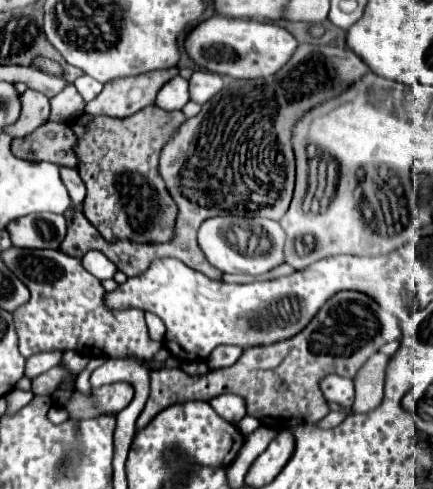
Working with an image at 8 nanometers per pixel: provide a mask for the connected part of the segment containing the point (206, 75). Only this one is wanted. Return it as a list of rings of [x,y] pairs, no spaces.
[[[194,71],[192,77],[188,79],[190,99],[200,105],[206,103],[208,99],[212,99],[222,87],[224,87],[224,79],[210,71]]]

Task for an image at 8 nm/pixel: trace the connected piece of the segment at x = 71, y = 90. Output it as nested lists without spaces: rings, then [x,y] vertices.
[[[68,83],[56,97],[50,99],[54,103],[54,111],[50,115],[50,121],[68,121],[84,113],[84,99],[76,91],[72,83]]]

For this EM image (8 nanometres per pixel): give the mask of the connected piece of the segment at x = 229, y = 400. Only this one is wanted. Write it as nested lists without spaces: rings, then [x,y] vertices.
[[[226,393],[226,395],[218,395],[210,401],[210,405],[214,407],[214,411],[224,417],[228,423],[232,425],[238,425],[238,421],[246,415],[246,405],[244,401],[240,401],[238,395],[232,395],[232,393]]]

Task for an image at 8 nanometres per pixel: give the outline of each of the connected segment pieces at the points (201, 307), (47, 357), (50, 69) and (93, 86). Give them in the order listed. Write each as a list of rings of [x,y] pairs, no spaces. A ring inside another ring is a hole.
[[[336,255],[320,259],[306,269],[294,271],[292,275],[280,279],[256,283],[224,283],[208,279],[178,259],[162,257],[152,261],[152,267],[148,267],[144,273],[128,277],[128,281],[118,285],[114,291],[106,291],[104,305],[118,311],[146,311],[146,327],[152,341],[162,343],[164,339],[164,347],[178,361],[204,361],[218,345],[238,345],[248,349],[294,337],[338,291],[368,293],[368,297],[384,307],[386,261],[382,261],[382,257]]]
[[[54,351],[54,353],[36,353],[36,355],[28,357],[26,359],[26,371],[24,371],[24,375],[28,379],[34,379],[40,373],[56,367],[60,363],[60,357],[62,357],[62,353],[58,353],[58,351]]]
[[[36,57],[36,61],[32,63],[32,67],[38,67],[42,73],[48,73],[48,75],[62,77],[62,65],[58,65],[56,61],[50,61],[46,57]]]
[[[82,75],[78,81],[82,81],[82,95],[86,95],[84,97],[86,101],[94,99],[100,93],[100,89],[102,89],[102,85],[94,77],[90,77],[90,75]]]

